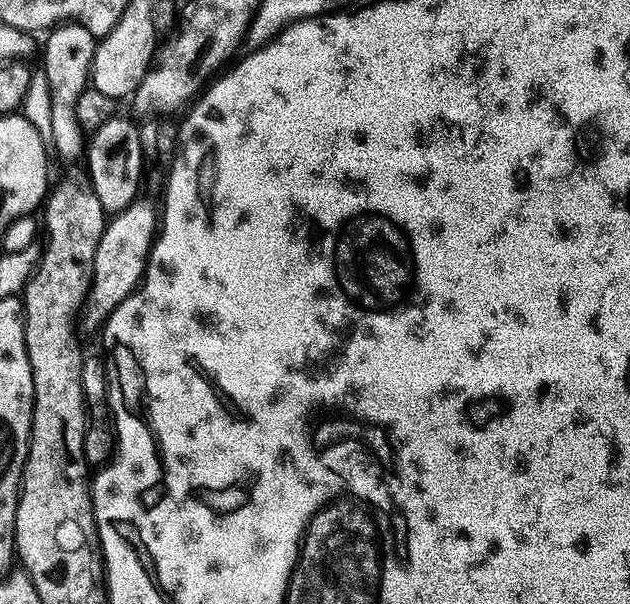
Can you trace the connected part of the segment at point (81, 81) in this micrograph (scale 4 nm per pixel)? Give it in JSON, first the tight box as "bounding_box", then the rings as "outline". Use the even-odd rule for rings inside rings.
{"bounding_box":[40,23,98,163],"outline":[[[63,23],[48,32],[44,36],[45,48],[41,51],[40,70],[45,72],[47,77],[47,89],[51,89],[51,137],[53,138],[51,147],[65,163],[73,163],[77,158],[84,156],[87,151],[87,132],[79,123],[79,116],[76,112],[76,105],[79,97],[83,96],[86,88],[90,86],[93,73],[93,58],[97,52],[98,36],[92,35],[87,28],[78,23]]]}

